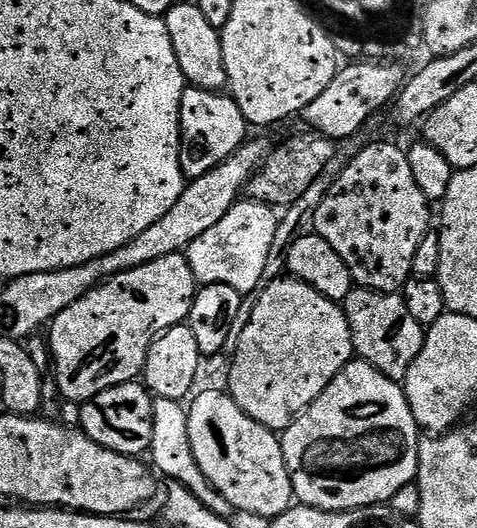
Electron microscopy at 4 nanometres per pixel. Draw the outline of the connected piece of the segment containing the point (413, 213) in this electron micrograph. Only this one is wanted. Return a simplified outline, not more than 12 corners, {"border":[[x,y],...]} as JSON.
{"border":[[366,146],[314,231],[359,288],[394,293],[434,221],[407,152]]}

